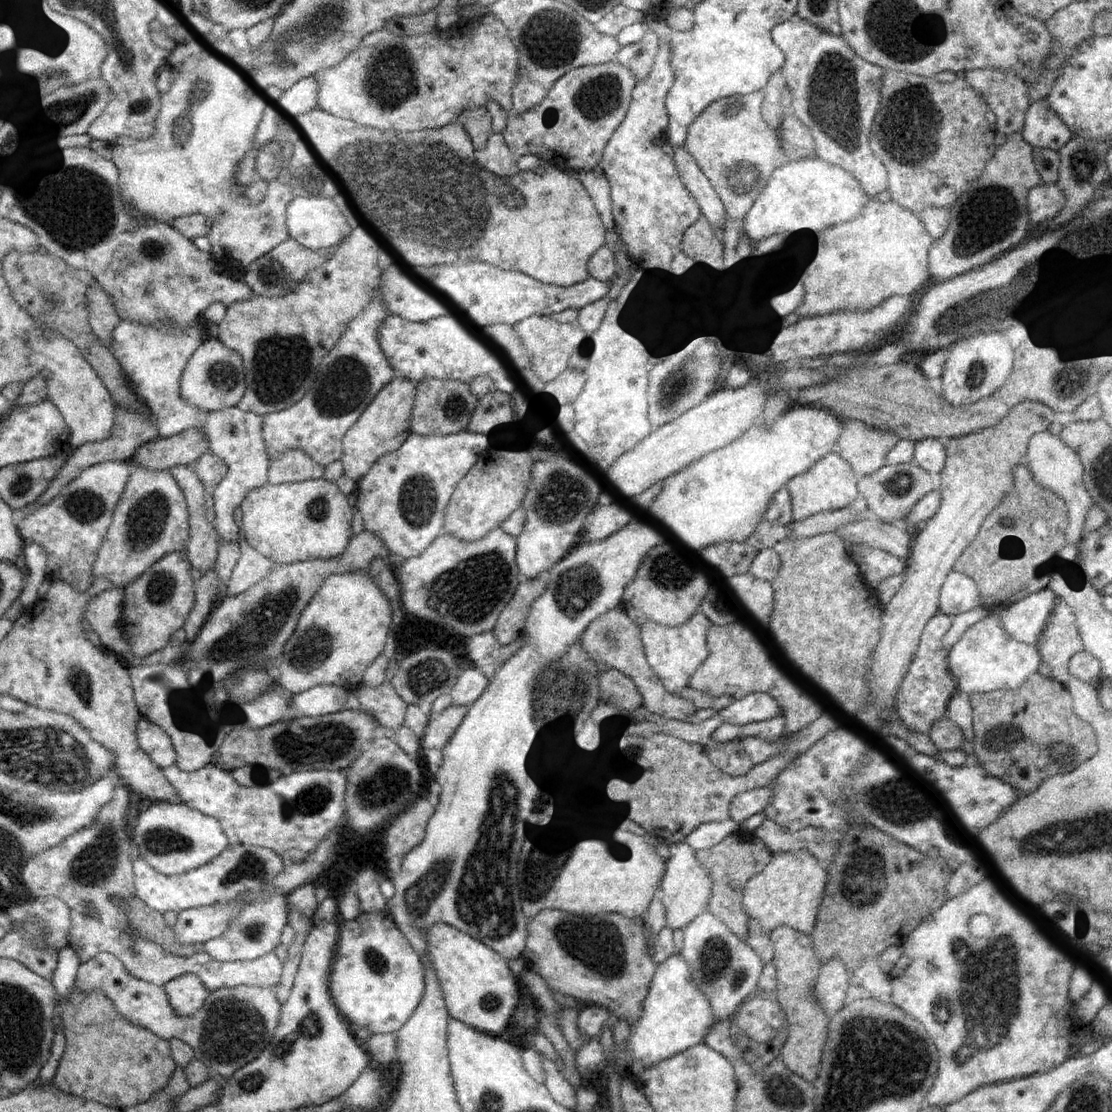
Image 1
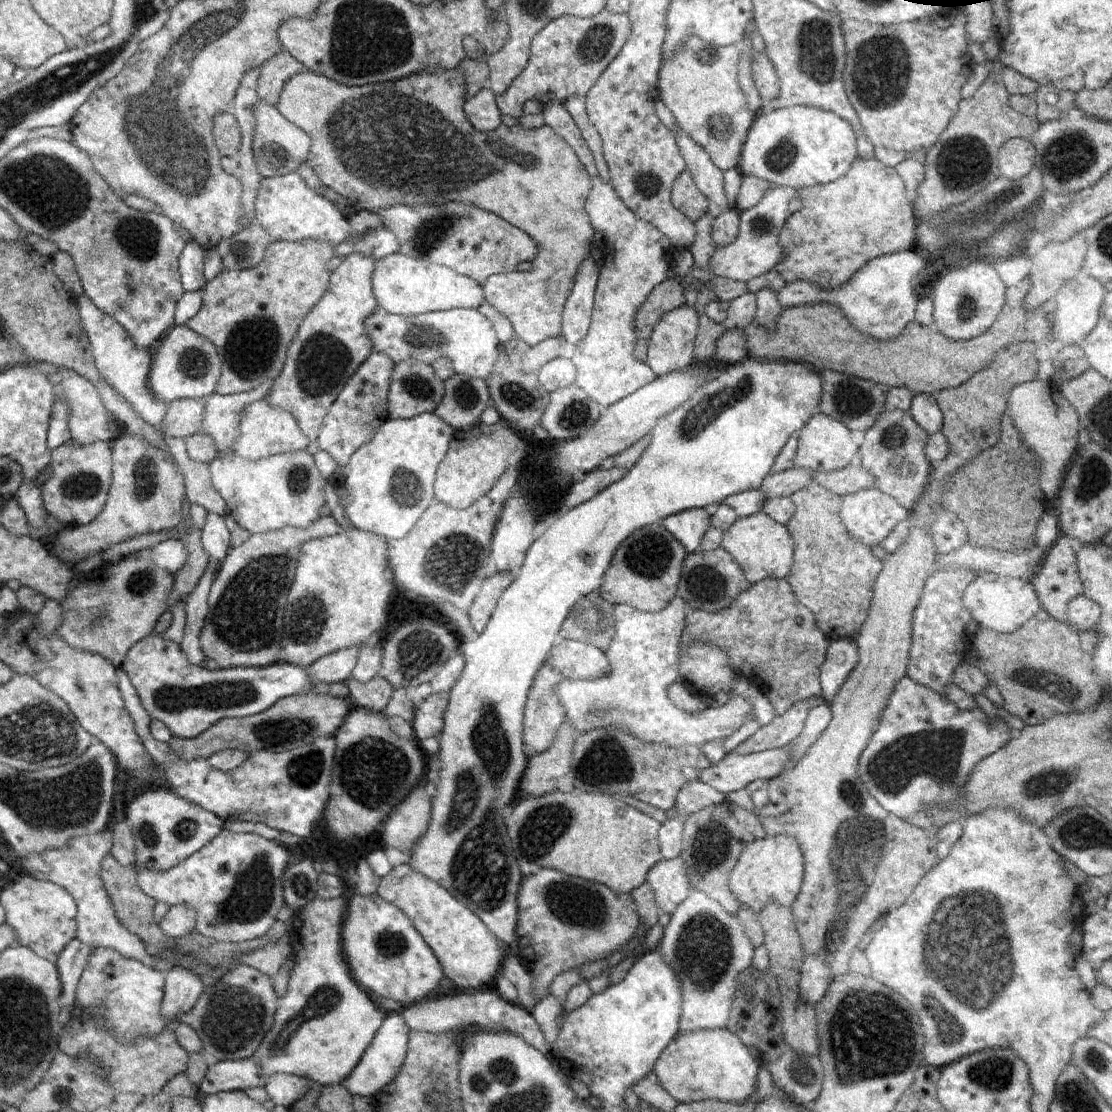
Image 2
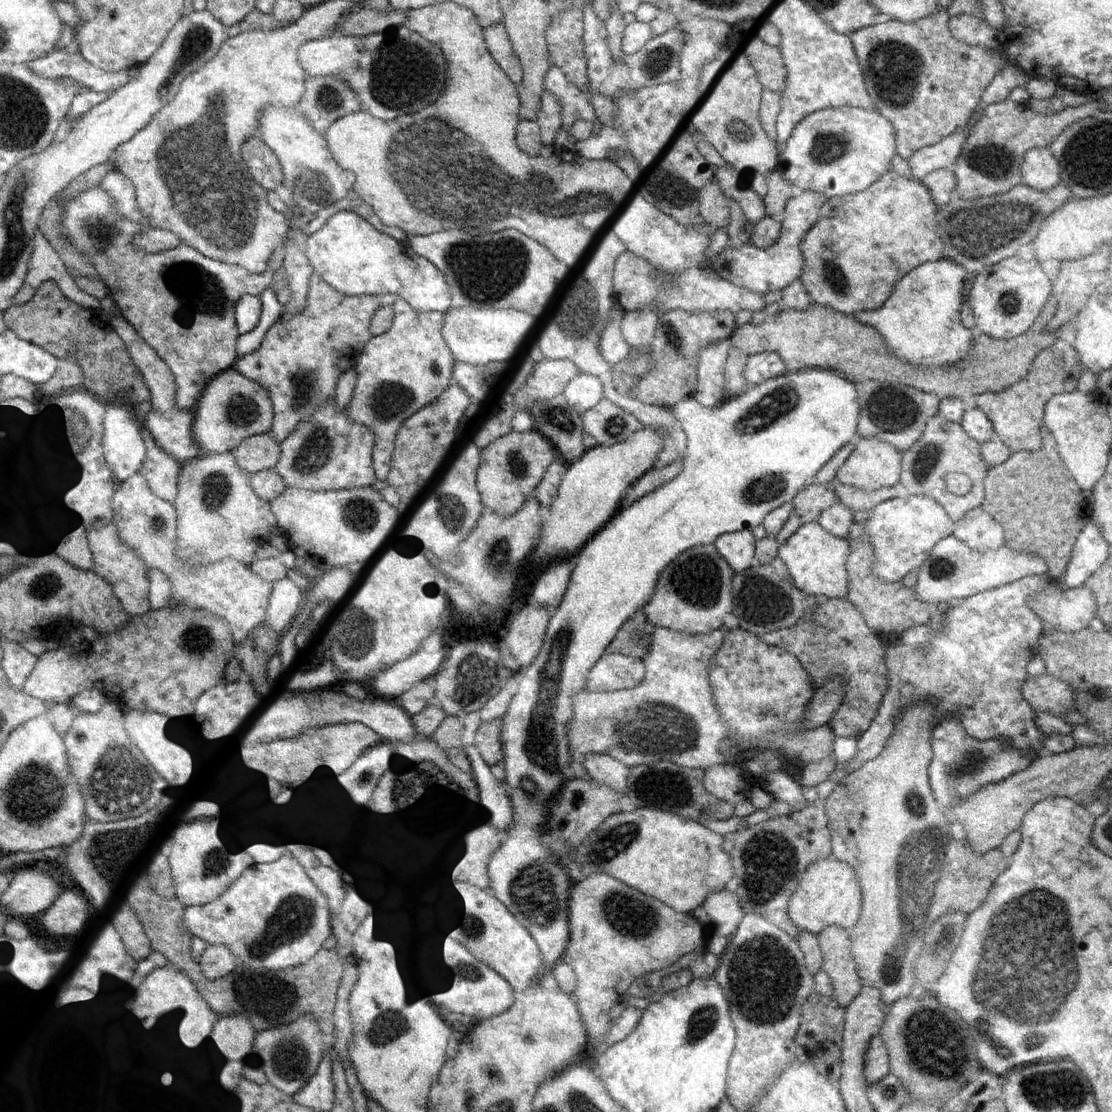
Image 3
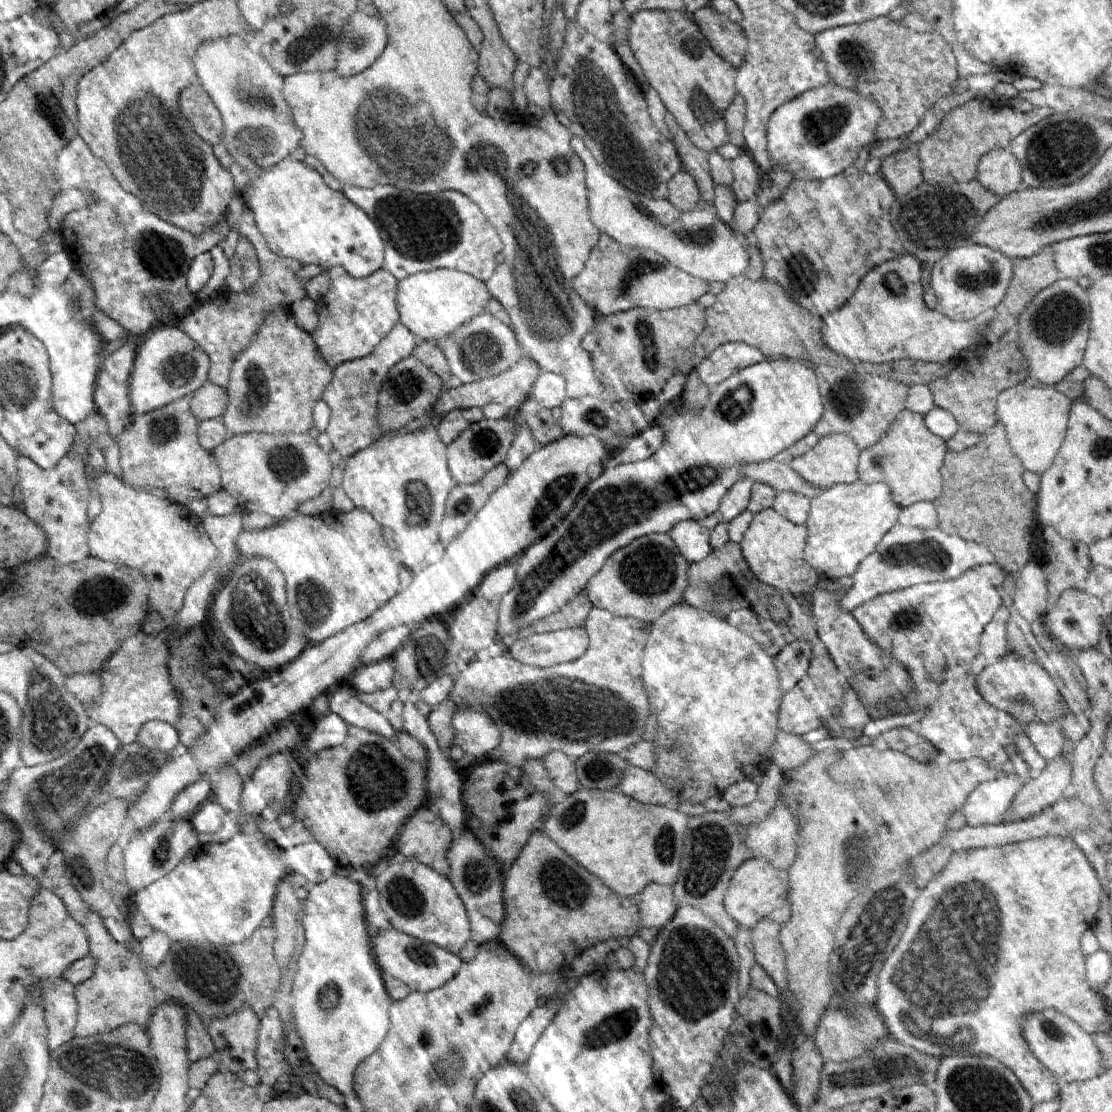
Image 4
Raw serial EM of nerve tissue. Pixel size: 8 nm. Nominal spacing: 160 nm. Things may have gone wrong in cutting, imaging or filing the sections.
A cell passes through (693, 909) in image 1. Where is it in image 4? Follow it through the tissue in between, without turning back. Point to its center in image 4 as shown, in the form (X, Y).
(657, 907)

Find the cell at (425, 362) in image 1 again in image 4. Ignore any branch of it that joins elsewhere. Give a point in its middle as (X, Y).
(484, 348)

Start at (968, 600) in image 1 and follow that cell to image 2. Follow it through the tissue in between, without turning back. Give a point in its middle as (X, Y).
(948, 533)

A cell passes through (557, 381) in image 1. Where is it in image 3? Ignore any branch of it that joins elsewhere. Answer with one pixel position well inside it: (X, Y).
(549, 381)

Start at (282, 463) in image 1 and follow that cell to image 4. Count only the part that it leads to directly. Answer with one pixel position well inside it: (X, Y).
(275, 383)

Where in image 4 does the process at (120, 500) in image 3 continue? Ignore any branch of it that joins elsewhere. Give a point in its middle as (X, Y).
(165, 541)

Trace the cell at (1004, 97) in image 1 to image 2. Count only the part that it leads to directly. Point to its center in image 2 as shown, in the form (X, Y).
(980, 21)

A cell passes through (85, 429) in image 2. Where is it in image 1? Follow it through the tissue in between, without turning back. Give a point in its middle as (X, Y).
(5, 347)

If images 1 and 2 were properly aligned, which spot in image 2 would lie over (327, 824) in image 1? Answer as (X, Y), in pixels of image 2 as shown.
(323, 802)

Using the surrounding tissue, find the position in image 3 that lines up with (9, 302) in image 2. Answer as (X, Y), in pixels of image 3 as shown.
(59, 347)

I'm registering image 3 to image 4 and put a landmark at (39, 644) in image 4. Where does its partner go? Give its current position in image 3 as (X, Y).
(112, 697)

